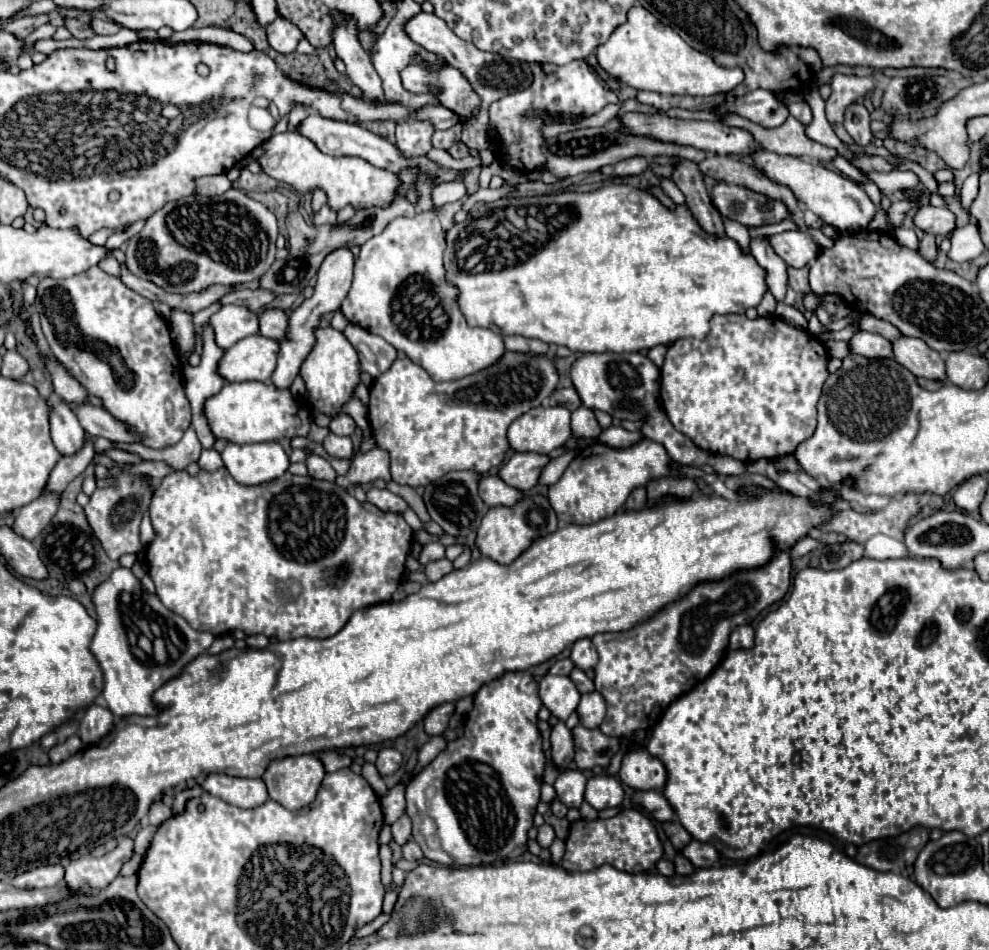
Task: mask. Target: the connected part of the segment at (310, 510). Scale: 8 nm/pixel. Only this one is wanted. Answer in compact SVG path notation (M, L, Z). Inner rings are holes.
M220 468L216 472L200 470L198 476L190 476L186 470L172 472L166 478L162 478L160 484L154 488L154 496L150 502L150 518L156 538L146 546L146 564L148 564L148 574L156 584L156 596L168 610L182 616L194 630L214 632L214 636L228 634L232 630L242 630L246 636L264 634L280 642L302 636L330 638L344 628L344 624L356 610L380 602L390 602L392 594L396 592L402 580L404 562L412 546L412 530L400 514L382 512L374 508L374 504L362 504L348 490L340 488L336 482L322 482L310 476L294 476L290 472L260 486L242 486L234 482L234 478L226 472L226 468Z

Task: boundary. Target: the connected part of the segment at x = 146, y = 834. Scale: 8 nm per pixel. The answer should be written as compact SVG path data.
M148 824L148 826L144 826L138 834L136 834L136 838L134 838L134 842L136 842L136 854L138 856L144 856L146 852L148 852L148 848L150 848L150 842L152 842L152 836L156 834L156 830L158 830L158 826L152 826L152 824Z

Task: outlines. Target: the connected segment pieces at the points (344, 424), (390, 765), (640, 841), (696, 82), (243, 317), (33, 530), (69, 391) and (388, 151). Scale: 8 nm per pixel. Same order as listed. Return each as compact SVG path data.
M346 414L336 416L336 418L332 418L332 422L330 422L330 432L332 432L332 434L350 436L354 430L356 430L356 424L354 424L354 420L352 420L350 416L346 416Z
M382 748L378 752L378 760L376 760L376 768L382 776L388 776L388 774L394 774L402 764L402 754L394 748Z
M622 808L614 818L572 822L570 834L566 838L566 854L560 866L570 872L588 872L602 864L610 864L616 870L628 874L648 874L654 872L662 852L662 842L650 818L644 816L638 808Z
M638 2L630 8L628 20L612 32L608 42L598 46L596 58L600 68L622 84L658 94L712 96L730 92L744 80L740 68L722 68L710 56L690 48L672 28L664 26Z
M222 306L210 318L210 326L214 330L214 340L222 350L232 348L238 340L258 332L256 314L244 306Z
M42 494L34 502L18 510L12 530L26 540L34 540L42 532L42 528L46 528L46 524L52 520L56 508L58 508L58 496Z
M54 362L54 364L46 364L46 368L50 370L52 374L52 384L54 384L54 392L66 400L66 402L82 402L88 394L86 390L64 370L64 366L60 362Z
M310 112L308 118L298 126L298 132L306 138L310 138L324 154L332 154L332 156L358 156L368 160L370 164L378 166L378 168L386 168L392 172L402 172L404 168L418 168L420 174L426 174L430 178L432 186L444 184L444 182L454 182L460 180L462 174L454 168L446 168L434 160L430 160L426 154L422 156L404 156L394 144L390 144L388 140L372 134L370 130L358 126L358 124L348 124L348 122L336 122L336 120L326 120L322 116L318 116L316 112Z

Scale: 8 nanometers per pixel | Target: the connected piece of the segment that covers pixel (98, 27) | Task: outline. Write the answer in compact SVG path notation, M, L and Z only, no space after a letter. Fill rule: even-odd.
M94 16L94 20L92 20L92 30L96 32L96 34L116 34L118 30L120 30L120 26L118 24L114 24L114 22L110 22L110 20L104 20L104 18L100 18L100 16Z

